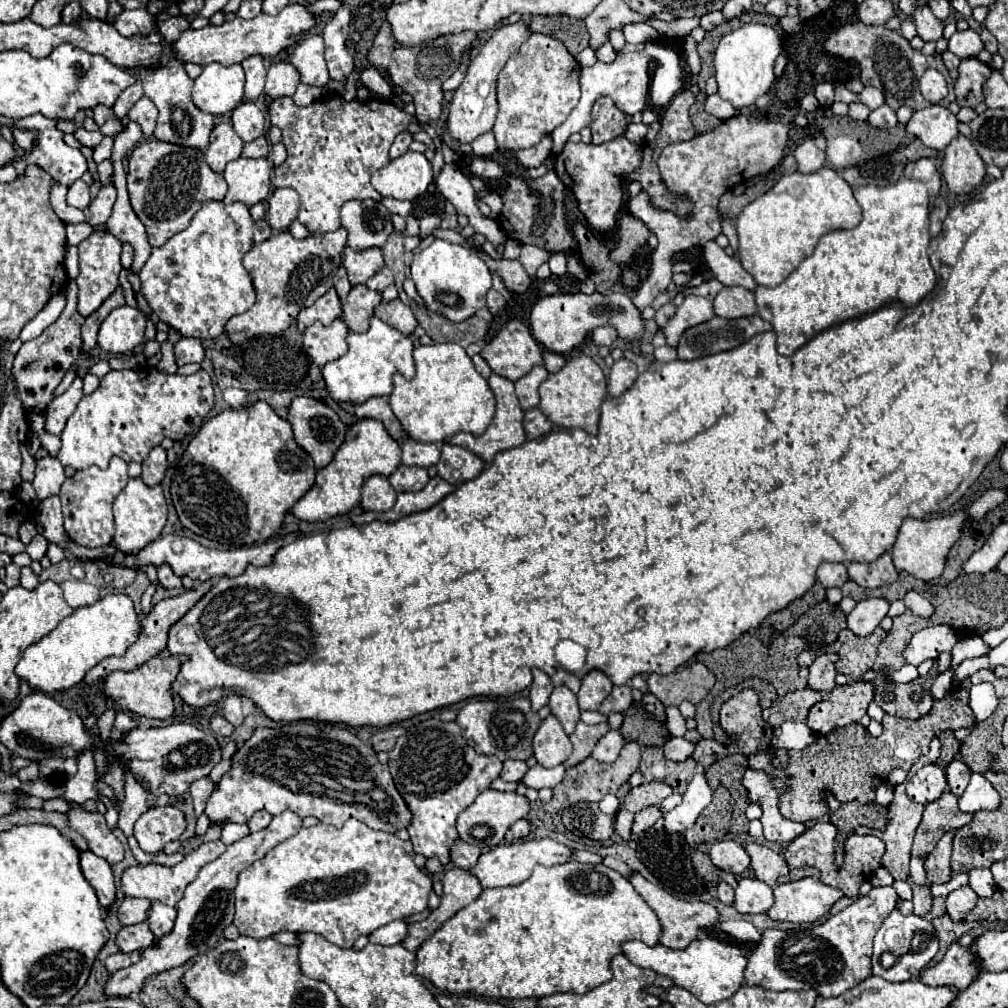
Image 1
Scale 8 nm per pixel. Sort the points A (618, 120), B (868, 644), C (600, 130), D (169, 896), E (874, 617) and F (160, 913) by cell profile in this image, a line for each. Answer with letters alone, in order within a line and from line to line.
A C
B
D
E
F

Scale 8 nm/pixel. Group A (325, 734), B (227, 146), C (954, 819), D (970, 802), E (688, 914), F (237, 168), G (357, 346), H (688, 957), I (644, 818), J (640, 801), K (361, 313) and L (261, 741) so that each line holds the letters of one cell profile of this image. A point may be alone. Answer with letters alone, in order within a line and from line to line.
A L
B
C
D
E
F
G
H
I
J
K

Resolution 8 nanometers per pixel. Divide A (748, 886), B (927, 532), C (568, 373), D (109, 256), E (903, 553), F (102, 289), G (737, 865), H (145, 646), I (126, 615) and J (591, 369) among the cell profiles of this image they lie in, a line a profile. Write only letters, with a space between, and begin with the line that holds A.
A
B E
C J
D F
G
H
I

